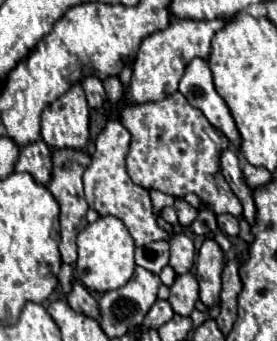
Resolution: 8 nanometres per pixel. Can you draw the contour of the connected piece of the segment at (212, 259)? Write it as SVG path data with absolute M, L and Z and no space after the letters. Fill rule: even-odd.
M208 238L204 240L200 252L198 252L198 260L196 260L196 278L200 282L200 300L206 306L216 306L220 300L220 276L222 276L222 268L224 268L224 252L218 246L216 240Z

